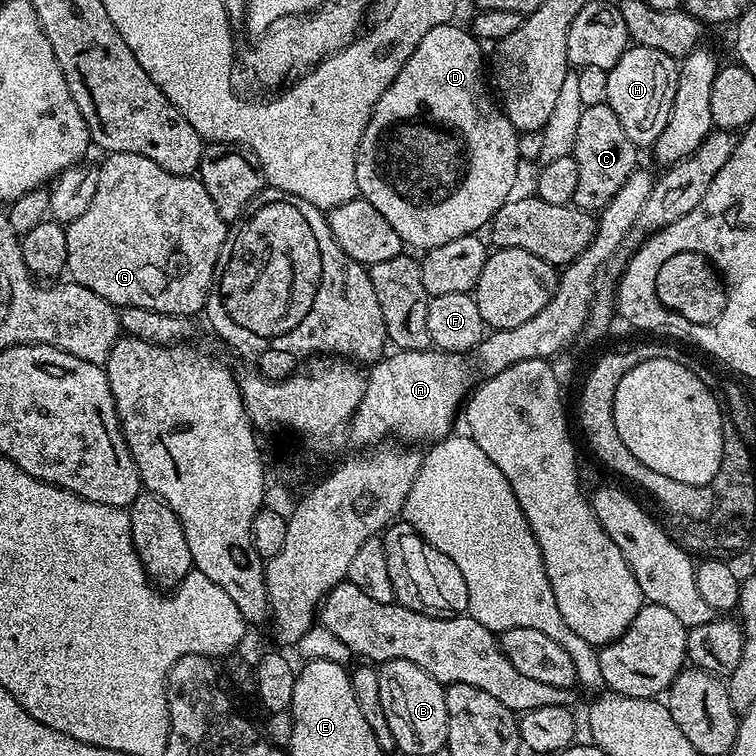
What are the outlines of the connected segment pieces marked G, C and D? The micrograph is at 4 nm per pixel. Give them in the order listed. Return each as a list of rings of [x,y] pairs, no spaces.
[[[109,152],[103,157],[105,160],[98,164],[98,190],[94,192],[94,199],[90,202],[90,206],[85,212],[78,218],[74,218],[74,222],[67,225],[66,228],[66,254],[68,255],[68,267],[66,269],[71,283],[81,284],[86,286],[86,290],[94,290],[94,294],[98,294],[102,298],[106,298],[106,302],[115,304],[117,309],[129,308],[130,306],[142,306],[146,310],[158,310],[162,314],[174,314],[175,316],[187,316],[189,318],[195,317],[195,312],[203,313],[208,303],[208,292],[212,288],[212,279],[214,278],[214,270],[216,269],[216,263],[220,257],[220,251],[222,246],[226,242],[228,233],[230,231],[229,221],[222,218],[222,214],[218,214],[218,210],[214,207],[214,198],[210,198],[210,194],[206,194],[206,186],[202,186],[202,182],[196,176],[175,176],[170,174],[166,170],[162,170],[162,166],[158,166],[158,162],[150,162],[150,158],[142,158],[142,154],[130,154],[129,152]]]
[[[607,102],[598,106],[584,108],[578,121],[577,138],[573,144],[571,155],[578,162],[578,186],[574,190],[572,204],[583,212],[599,213],[622,190],[626,178],[637,171],[636,152],[638,146],[630,142],[626,130],[622,130],[622,122],[610,110]]]
[[[453,22],[434,26],[434,30],[430,30],[426,38],[422,38],[422,42],[418,42],[418,50],[414,50],[414,54],[406,58],[402,70],[398,70],[398,78],[394,78],[386,94],[378,98],[378,106],[374,106],[374,114],[370,114],[370,122],[362,134],[362,142],[356,155],[356,187],[359,195],[366,202],[370,202],[370,206],[374,206],[374,210],[378,210],[378,214],[382,214],[382,218],[386,218],[386,222],[394,226],[394,230],[398,230],[398,238],[402,238],[402,242],[409,249],[427,250],[446,246],[446,242],[454,242],[454,238],[479,233],[491,224],[492,215],[513,195],[516,171],[520,168],[521,137],[490,91],[490,84],[486,79],[486,56],[480,53],[481,41],[477,40],[467,27],[459,28],[458,24]]]

